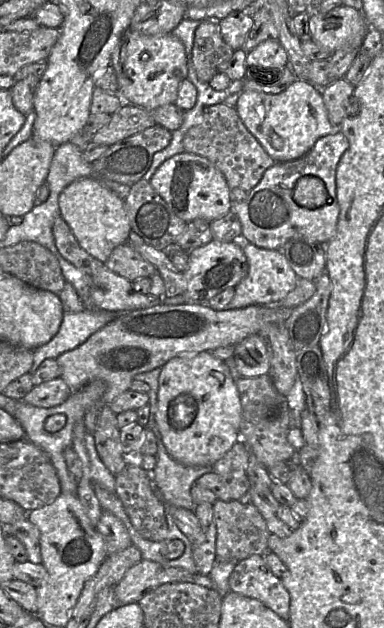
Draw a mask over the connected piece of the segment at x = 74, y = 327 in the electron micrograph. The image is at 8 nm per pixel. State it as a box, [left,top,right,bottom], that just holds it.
[30,309,131,374]

